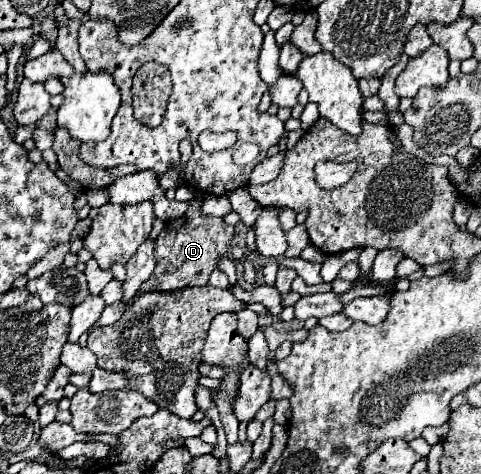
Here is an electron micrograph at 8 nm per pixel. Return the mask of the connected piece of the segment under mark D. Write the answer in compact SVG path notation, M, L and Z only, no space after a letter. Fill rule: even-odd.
M200 202L192 204L188 212L172 222L166 222L166 228L158 234L154 244L156 268L152 276L140 286L140 292L148 290L178 290L184 286L204 286L208 276L214 272L218 256L226 254L228 244L232 244L234 226L222 224L222 218L202 216Z

